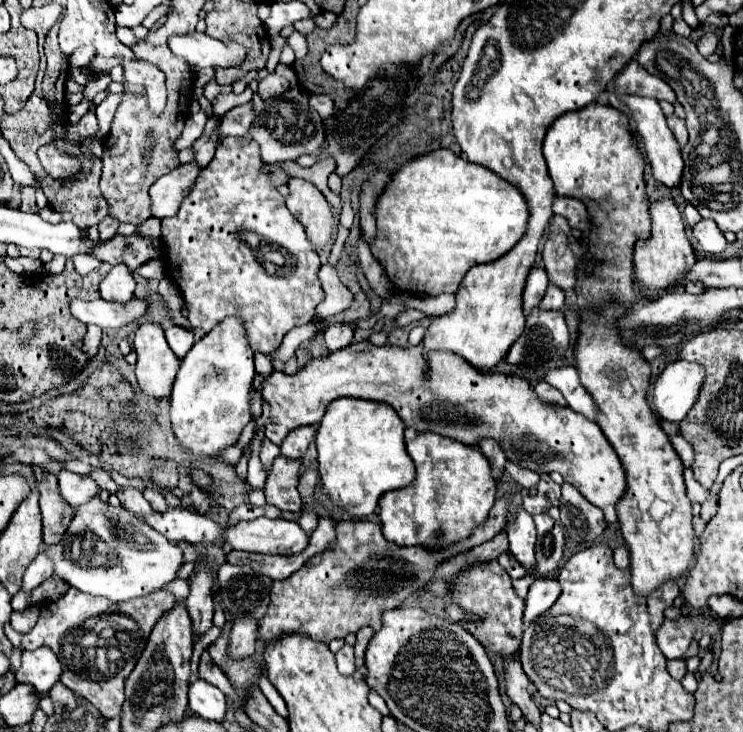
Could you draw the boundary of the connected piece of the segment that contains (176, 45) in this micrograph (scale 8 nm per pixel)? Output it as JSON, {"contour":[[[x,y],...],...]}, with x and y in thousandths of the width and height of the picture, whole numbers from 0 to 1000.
{"contour":[[[265,42],[249,51],[230,51],[227,64],[238,78],[249,78],[254,89],[265,97],[276,92],[319,92],[332,78],[332,67],[324,59],[300,59]]]}

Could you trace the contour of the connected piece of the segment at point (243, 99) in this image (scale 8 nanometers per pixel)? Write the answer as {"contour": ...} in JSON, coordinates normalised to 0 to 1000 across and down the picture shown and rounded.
{"contour":[[[332,119],[324,130],[316,130],[316,127],[297,127],[297,130],[292,130],[287,138],[284,138],[284,143],[287,143],[287,152],[289,152],[289,157],[303,157],[306,152],[311,152],[314,146],[319,146],[319,143],[324,143],[324,141],[332,141],[335,135],[338,135],[338,130],[341,130],[341,124]]]}

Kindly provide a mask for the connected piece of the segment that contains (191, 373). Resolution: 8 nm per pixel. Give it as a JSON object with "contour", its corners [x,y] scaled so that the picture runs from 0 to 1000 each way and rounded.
{"contour":[[[303,433],[257,474],[244,496],[230,537],[233,592],[254,624],[289,624],[300,611],[316,608],[327,583],[335,578],[341,512],[341,477],[319,433]]]}

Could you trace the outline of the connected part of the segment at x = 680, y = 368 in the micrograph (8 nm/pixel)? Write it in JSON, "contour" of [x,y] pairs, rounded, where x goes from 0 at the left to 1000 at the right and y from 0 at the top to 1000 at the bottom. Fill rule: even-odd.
{"contour":[[[903,496],[882,523],[879,551],[884,567],[895,575],[919,575],[938,551],[949,515],[949,501],[941,496]]]}

